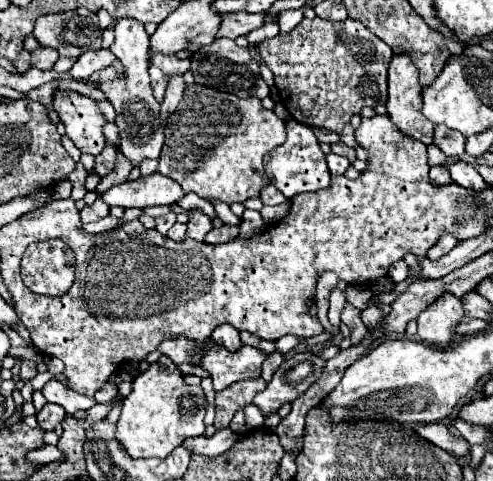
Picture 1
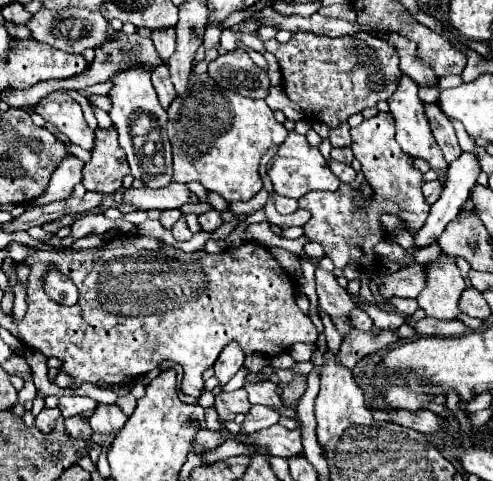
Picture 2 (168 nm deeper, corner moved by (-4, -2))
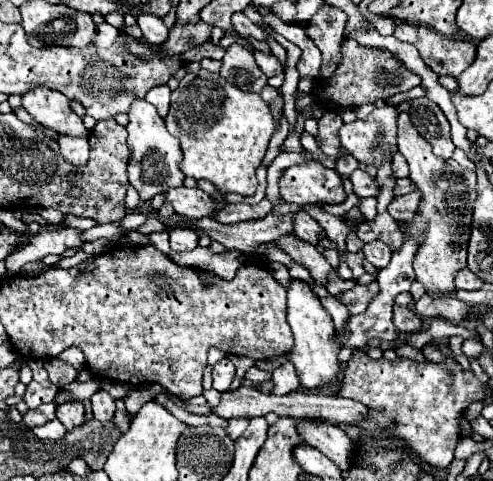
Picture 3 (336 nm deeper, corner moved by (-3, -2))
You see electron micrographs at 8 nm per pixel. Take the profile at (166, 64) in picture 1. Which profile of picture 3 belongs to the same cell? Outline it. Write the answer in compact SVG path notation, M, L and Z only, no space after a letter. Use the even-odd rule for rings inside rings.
M139 14L137 26L143 32L143 38L151 44L163 44L169 36L169 28L163 24L161 18L155 18L151 14Z

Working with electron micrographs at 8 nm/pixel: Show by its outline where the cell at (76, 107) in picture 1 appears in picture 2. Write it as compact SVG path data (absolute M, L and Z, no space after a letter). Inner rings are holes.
M52 92L42 98L36 106L36 112L46 120L58 126L58 130L68 136L68 140L84 150L92 150L94 146L94 130L84 120L82 106L70 96L62 96L62 92Z

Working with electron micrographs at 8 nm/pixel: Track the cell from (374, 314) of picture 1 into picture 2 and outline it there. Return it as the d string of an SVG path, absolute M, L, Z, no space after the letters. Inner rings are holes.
M360 308L352 310L352 314L350 314L350 320L352 320L354 328L358 328L358 330L372 330L372 328L374 328L374 322L372 322L372 318L370 318L370 316L368 316L364 310L360 310Z

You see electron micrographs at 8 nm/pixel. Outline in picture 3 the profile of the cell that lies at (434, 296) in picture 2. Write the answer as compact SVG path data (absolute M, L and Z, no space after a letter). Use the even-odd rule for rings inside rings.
M405 112L399 114L397 122L397 148L409 164L409 180L421 192L419 210L413 222L407 224L409 236L423 236L413 260L417 280L431 296L453 296L455 274L467 266L467 242L471 234L471 210L477 198L477 174L475 170L461 168L457 162L437 158L431 152L431 146L427 146L427 140L417 134Z

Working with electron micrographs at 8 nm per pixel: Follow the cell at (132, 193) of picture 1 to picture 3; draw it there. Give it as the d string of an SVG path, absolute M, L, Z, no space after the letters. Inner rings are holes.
M169 188L167 202L175 208L179 216L187 216L191 220L199 220L205 216L217 214L217 202L199 188Z

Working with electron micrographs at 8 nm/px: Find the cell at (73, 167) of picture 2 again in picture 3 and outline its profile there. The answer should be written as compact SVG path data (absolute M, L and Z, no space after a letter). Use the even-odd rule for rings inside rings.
M59 134L59 146L61 146L61 154L65 160L69 160L75 166L83 166L89 158L89 142L87 136L83 138L71 138L65 134Z

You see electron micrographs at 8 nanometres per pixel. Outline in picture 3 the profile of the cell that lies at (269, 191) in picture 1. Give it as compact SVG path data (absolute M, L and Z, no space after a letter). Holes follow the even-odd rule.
M299 210L299 212L295 214L295 234L297 234L301 240L317 246L319 240L321 240L321 236L323 236L323 228L321 228L309 214L305 214L303 210Z

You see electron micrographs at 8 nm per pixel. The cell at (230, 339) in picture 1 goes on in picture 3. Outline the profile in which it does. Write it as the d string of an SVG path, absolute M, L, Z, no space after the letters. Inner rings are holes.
M223 358L213 366L213 388L215 390L227 392L233 378L235 378L235 366L229 358Z

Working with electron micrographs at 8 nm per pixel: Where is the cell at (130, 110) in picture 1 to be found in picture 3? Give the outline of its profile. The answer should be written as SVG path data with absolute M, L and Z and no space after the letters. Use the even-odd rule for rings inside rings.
M137 98L131 104L131 110L127 114L129 114L127 144L129 144L129 150L131 150L127 176L129 176L129 184L139 192L141 200L149 202L155 194L165 192L167 188L183 186L185 174L179 170L179 162L183 160L179 140L167 132L163 118L155 112L155 106Z

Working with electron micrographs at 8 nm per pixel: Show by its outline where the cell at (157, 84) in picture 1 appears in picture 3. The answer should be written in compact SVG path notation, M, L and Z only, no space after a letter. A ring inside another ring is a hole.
M157 86L157 88L151 88L151 90L147 92L147 96L145 96L145 100L151 102L151 104L157 108L157 112L159 112L161 118L165 118L167 112L169 112L169 98L171 98L169 86Z

